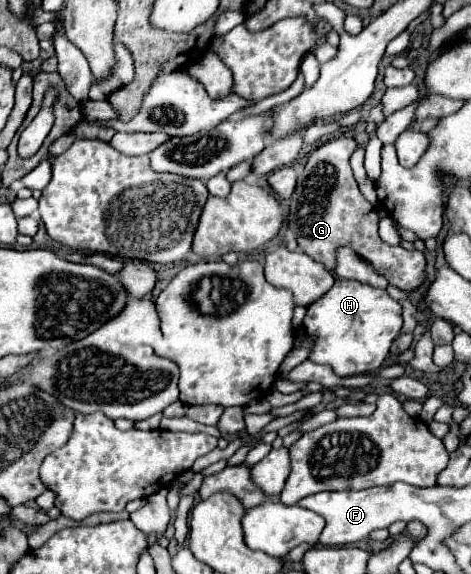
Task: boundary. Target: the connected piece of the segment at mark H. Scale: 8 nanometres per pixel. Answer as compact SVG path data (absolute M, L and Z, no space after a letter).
M336 279L332 289L308 307L304 329L308 335L316 335L310 361L330 365L338 377L350 377L340 373L374 373L382 367L394 337L402 329L402 307L386 289L370 287L360 281Z

